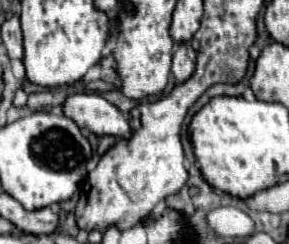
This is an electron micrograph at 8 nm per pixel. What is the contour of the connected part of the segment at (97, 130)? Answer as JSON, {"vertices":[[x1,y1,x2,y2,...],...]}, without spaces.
{"vertices":[[95,92,73,94,67,98,65,116,77,122,79,128,93,132,95,136,115,136,115,138,131,138,129,120,121,114,121,110,107,102,103,96]]}

